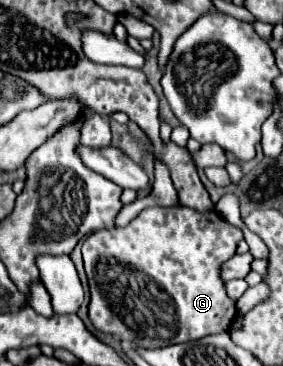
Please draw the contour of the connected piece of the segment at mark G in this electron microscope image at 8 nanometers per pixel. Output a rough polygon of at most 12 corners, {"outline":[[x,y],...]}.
{"outline":[[144,209],[82,243],[90,321],[156,349],[230,329],[216,211]]}

